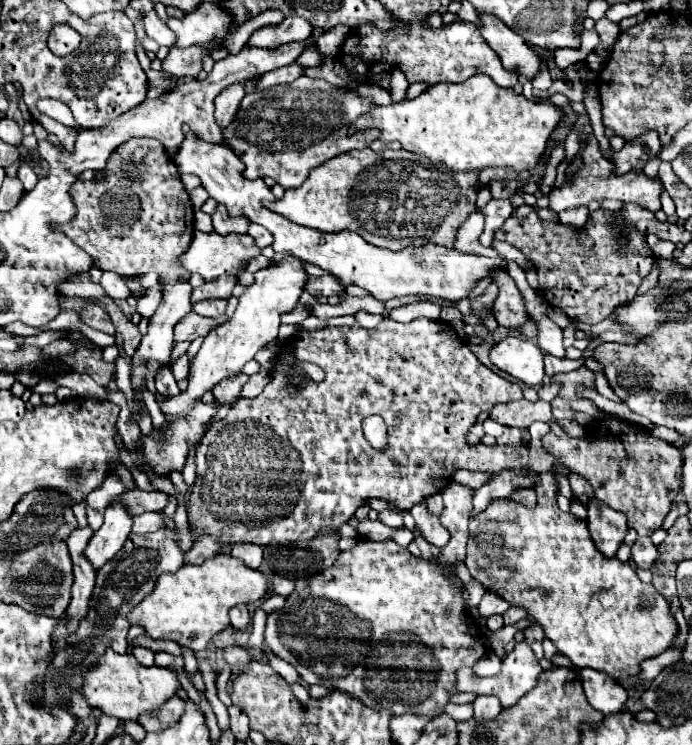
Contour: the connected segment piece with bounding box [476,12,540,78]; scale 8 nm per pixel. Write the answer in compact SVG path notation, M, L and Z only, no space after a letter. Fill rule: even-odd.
M478 14L478 28L486 44L500 56L502 66L508 70L518 70L522 76L534 78L540 70L540 56L536 48L526 46L526 42L508 30L504 22L492 18L492 14Z

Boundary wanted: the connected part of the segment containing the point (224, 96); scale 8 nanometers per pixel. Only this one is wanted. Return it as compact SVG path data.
M232 84L228 86L214 102L216 102L216 122L220 128L226 128L232 124L242 98L246 96L242 84Z

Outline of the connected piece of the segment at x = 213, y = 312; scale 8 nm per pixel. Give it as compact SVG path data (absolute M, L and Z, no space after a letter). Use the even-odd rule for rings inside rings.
M208 300L208 302L196 302L194 312L202 316L220 316L226 310L228 300Z

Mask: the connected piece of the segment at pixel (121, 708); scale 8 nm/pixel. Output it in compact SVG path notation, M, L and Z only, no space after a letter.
M108 648L104 656L100 656L94 666L84 674L82 696L90 708L100 710L102 714L116 716L120 720L136 720L144 712L158 710L170 696L176 694L178 688L180 682L176 672L158 666L144 668L136 662L132 654L118 654Z

